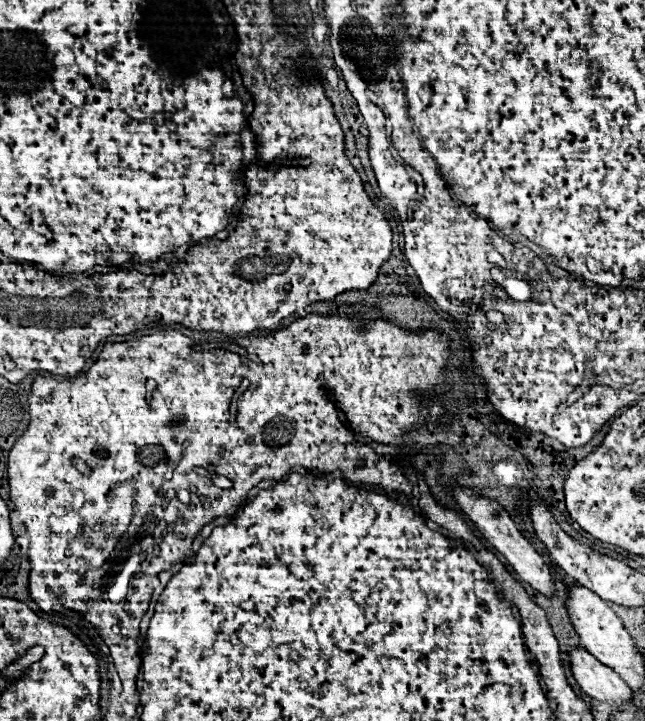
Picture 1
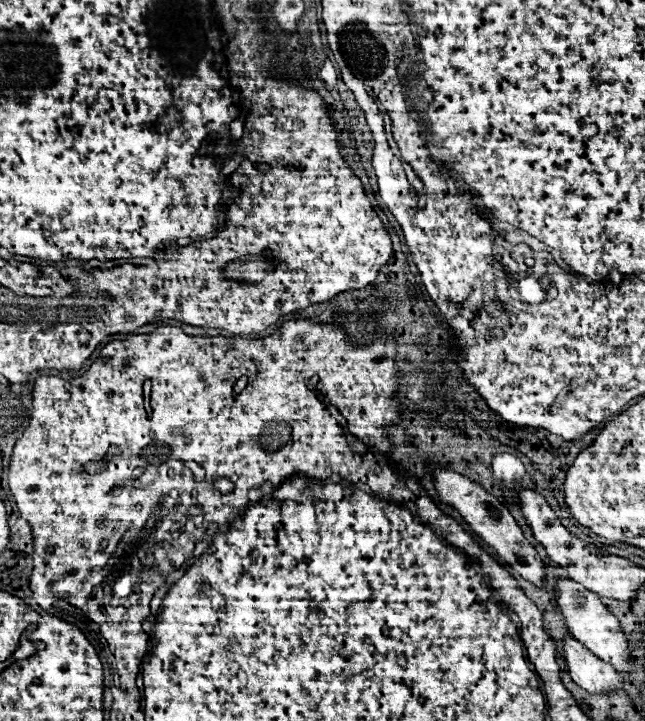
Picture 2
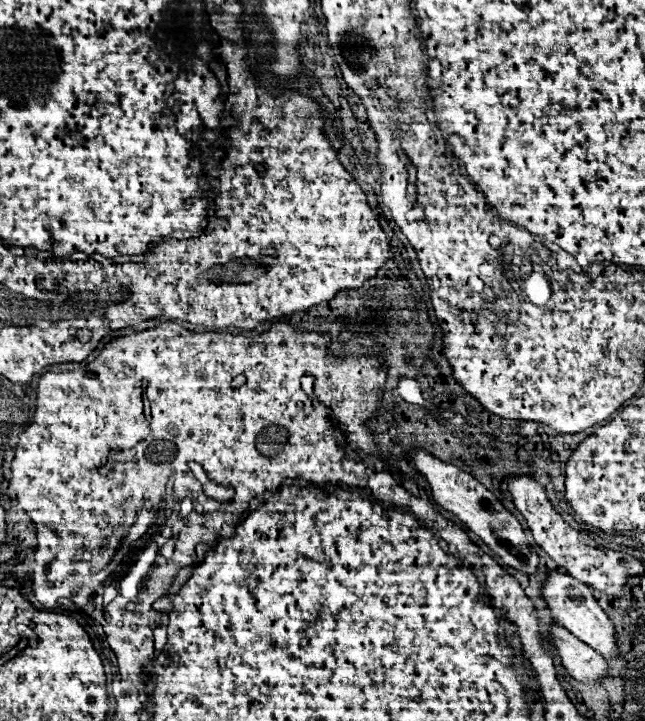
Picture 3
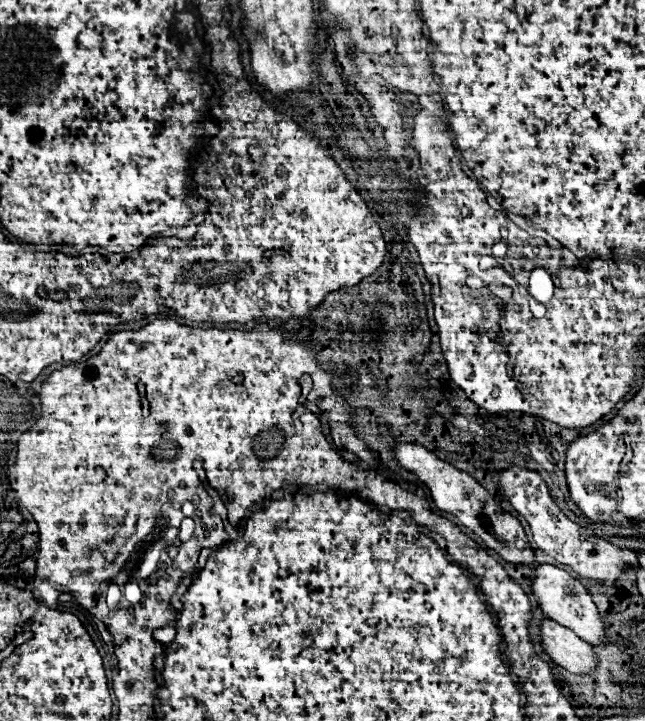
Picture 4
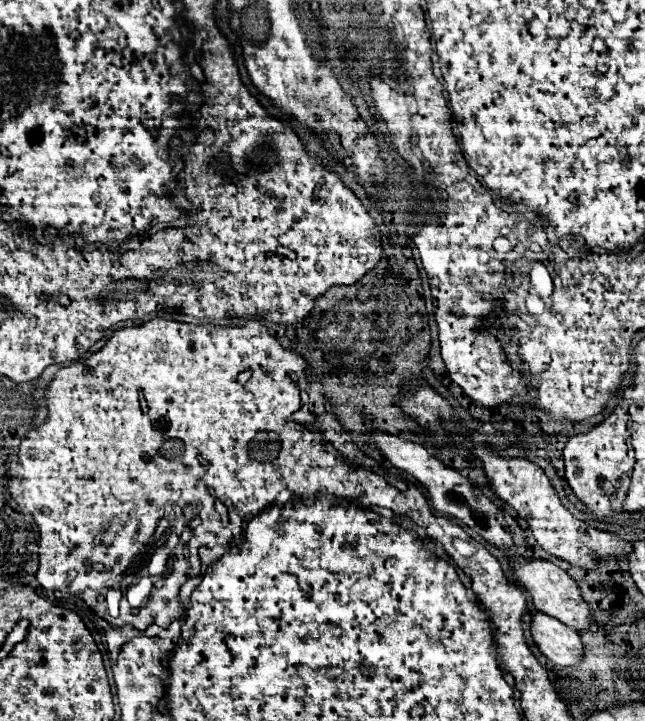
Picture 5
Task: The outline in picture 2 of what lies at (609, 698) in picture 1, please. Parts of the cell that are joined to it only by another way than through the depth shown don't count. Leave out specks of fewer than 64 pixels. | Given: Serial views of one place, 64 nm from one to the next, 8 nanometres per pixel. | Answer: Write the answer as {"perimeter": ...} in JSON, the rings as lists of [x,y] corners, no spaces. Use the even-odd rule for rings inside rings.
{"perimeter":[[[566,636],[562,644],[568,672],[578,686],[588,692],[610,692],[622,686],[622,676],[608,666],[608,662],[600,662],[584,644],[570,636]]]}

